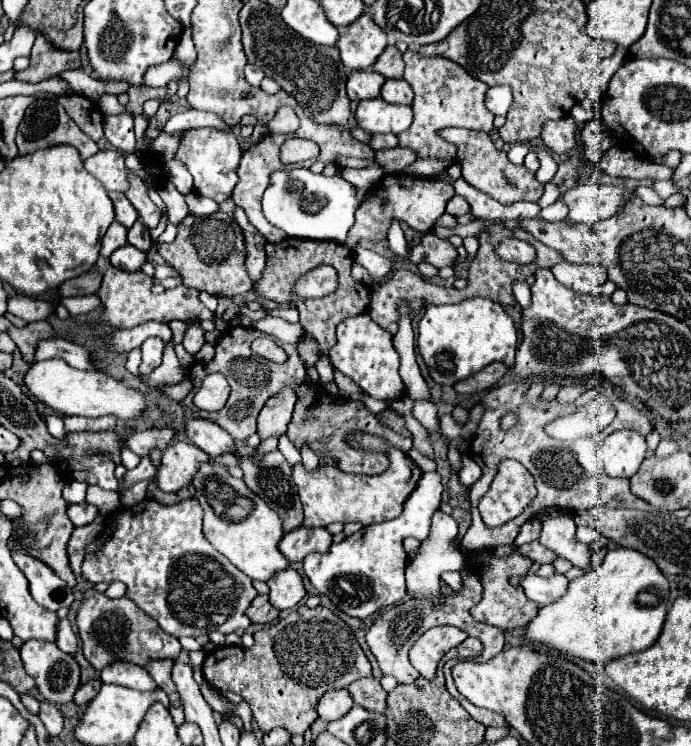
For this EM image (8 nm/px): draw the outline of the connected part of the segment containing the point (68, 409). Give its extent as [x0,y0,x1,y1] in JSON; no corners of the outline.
[23,359,145,419]

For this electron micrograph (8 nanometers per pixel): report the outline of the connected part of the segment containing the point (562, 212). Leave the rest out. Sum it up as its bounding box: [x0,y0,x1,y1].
[539,201,567,221]

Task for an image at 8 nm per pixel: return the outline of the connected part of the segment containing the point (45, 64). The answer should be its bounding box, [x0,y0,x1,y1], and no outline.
[17,33,81,83]

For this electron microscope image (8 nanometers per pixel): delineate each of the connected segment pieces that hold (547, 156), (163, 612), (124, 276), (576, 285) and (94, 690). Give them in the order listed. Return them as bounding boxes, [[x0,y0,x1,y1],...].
[[535,149,557,183],[83,499,257,637],[97,267,228,333],[551,261,607,293],[75,679,101,705]]

